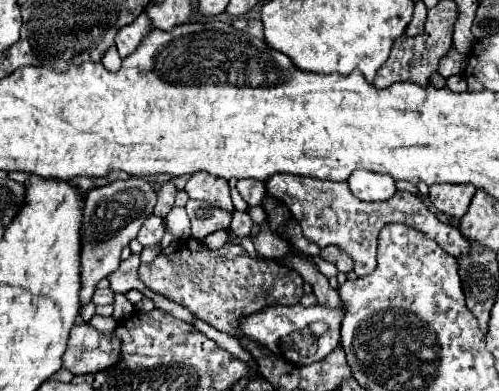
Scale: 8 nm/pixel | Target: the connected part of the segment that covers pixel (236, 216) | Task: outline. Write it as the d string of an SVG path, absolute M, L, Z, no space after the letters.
M235 210L233 212L233 222L231 222L231 230L235 236L243 238L243 236L249 236L251 234L251 228L253 228L253 220L247 212L239 212Z

